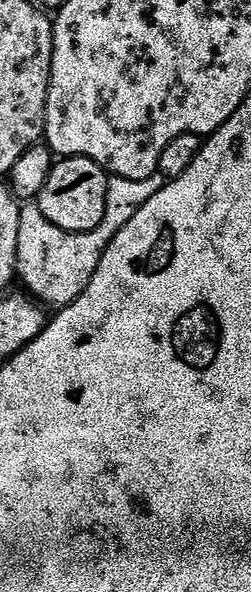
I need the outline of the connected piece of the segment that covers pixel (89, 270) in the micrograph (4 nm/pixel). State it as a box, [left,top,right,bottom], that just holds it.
[17,174,165,308]

